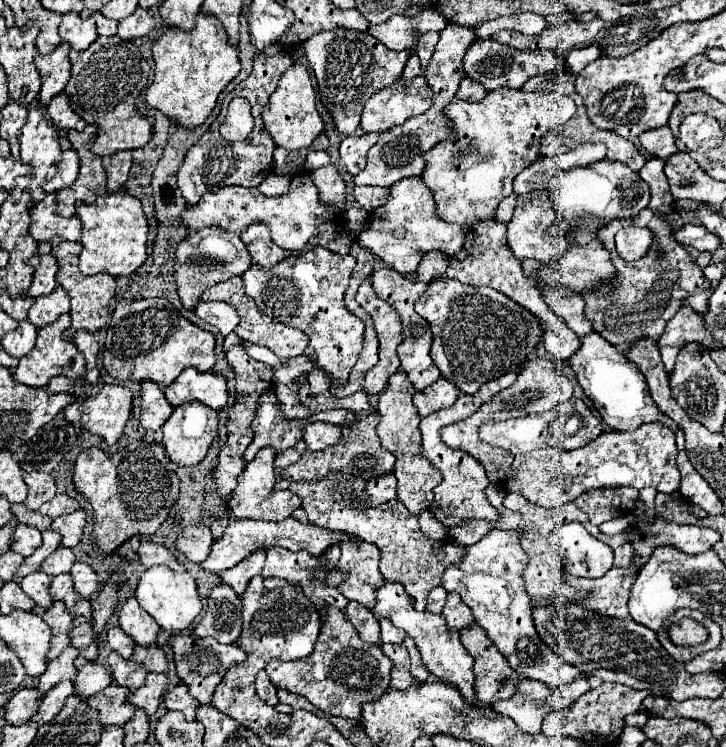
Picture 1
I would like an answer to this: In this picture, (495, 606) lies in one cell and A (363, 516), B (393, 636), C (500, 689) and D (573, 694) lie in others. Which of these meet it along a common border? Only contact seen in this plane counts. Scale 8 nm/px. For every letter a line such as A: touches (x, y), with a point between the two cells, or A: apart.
A: touches (452, 565)
B: apart
C: touches (498, 649)
D: touches (571, 682)

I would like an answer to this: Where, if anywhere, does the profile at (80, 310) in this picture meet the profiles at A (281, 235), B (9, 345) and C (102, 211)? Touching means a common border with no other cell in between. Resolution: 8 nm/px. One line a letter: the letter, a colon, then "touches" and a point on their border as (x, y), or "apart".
A: apart
B: apart
C: touches (93, 274)

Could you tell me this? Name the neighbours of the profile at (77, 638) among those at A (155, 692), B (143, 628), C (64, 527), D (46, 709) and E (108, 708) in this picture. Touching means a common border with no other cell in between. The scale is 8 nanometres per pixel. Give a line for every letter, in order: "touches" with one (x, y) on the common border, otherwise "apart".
A: apart
B: apart
C: apart
D: apart
E: apart

